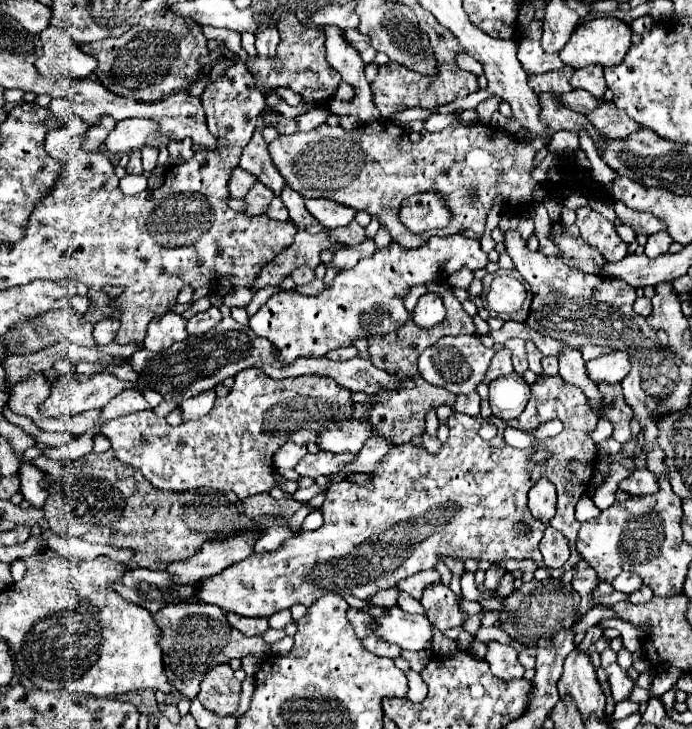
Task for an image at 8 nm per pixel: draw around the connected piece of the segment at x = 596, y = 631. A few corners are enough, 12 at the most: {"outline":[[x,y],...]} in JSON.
{"outline":[[590,627],[578,651],[588,651],[588,647],[602,637],[600,627]]}

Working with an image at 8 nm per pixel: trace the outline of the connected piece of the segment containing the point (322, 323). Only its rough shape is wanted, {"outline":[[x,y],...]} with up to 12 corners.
{"outline":[[478,239],[398,243],[316,297],[282,291],[250,329],[284,363],[406,323],[416,285],[486,267]]}

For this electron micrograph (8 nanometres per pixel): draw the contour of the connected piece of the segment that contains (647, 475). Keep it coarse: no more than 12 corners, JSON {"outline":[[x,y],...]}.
{"outline":[[636,469],[618,485],[630,495],[652,495],[658,479],[646,469]]}

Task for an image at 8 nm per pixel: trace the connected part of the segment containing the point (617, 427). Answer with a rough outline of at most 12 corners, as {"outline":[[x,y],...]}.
{"outline":[[600,385],[604,415],[614,423],[612,439],[632,439],[632,411],[622,387]]}

